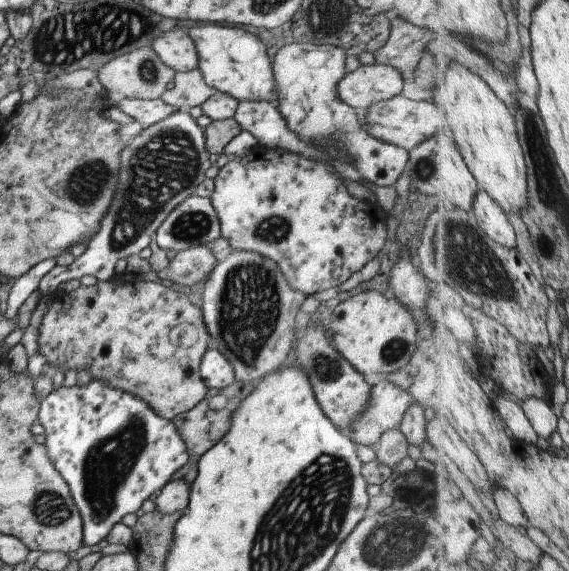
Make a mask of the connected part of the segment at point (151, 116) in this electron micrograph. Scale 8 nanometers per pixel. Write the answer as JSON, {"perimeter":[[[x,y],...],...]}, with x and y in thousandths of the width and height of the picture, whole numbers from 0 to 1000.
{"perimeter":[[[211,172],[202,186],[211,191],[220,201],[228,203],[228,210],[237,210],[244,217],[255,215],[267,219],[285,212],[288,205],[295,205],[299,198],[311,194],[311,189],[297,186],[281,172],[274,173],[243,173],[243,172]]]}

